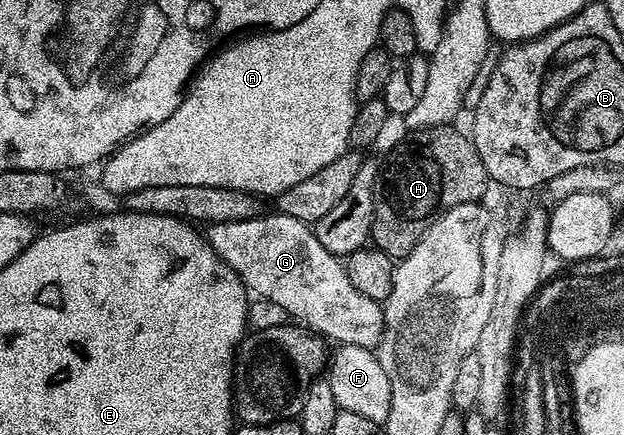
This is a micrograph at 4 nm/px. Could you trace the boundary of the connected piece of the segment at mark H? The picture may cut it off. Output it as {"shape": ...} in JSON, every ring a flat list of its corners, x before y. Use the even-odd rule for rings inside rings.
{"shape":[[449,124,446,126,431,126,430,128,426,128,425,130,414,130,411,131,407,136,408,139,405,142,400,142,396,147,393,148,392,151,388,154,388,159,383,159,380,175,376,177,376,186,382,186,384,188,384,192,386,192,386,196,388,196,388,202,392,200,394,204,398,204,400,208,402,208,402,220,408,220,408,222,402,222,402,232,410,232,410,249,414,248,414,244,418,244,418,240,421,236,427,232,430,228,430,224,434,220,438,220,440,217,446,213,450,208,454,208,458,204,466,204,467,202,480,202,483,199,484,189,487,186,490,186,490,179,488,173,486,172,486,168,482,164,482,156,478,156,478,152,476,151,476,145,472,142,471,137,467,133,464,134,460,130,455,130,457,127,455,125]]}

